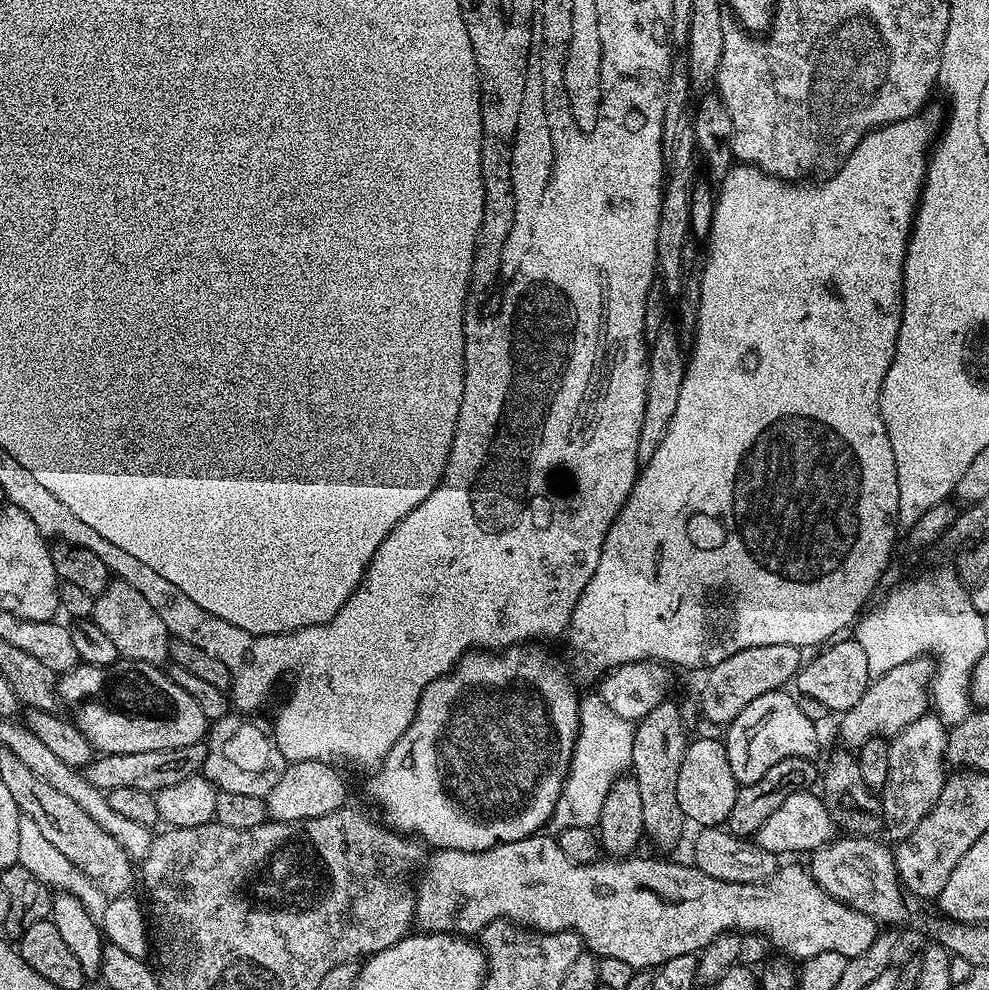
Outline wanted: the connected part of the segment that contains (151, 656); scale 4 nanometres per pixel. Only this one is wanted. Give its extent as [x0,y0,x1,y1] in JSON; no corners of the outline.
[91,579,170,665]

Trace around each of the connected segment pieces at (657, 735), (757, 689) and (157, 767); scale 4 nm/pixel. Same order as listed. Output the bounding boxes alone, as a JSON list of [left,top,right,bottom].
[[631,702,690,848],[698,644,802,724],[82,742,207,794]]

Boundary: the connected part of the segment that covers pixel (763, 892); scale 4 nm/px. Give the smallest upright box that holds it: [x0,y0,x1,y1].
[414,835,878,970]

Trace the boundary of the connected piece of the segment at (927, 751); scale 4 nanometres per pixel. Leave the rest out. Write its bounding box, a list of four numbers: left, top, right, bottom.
[882,714,948,841]

